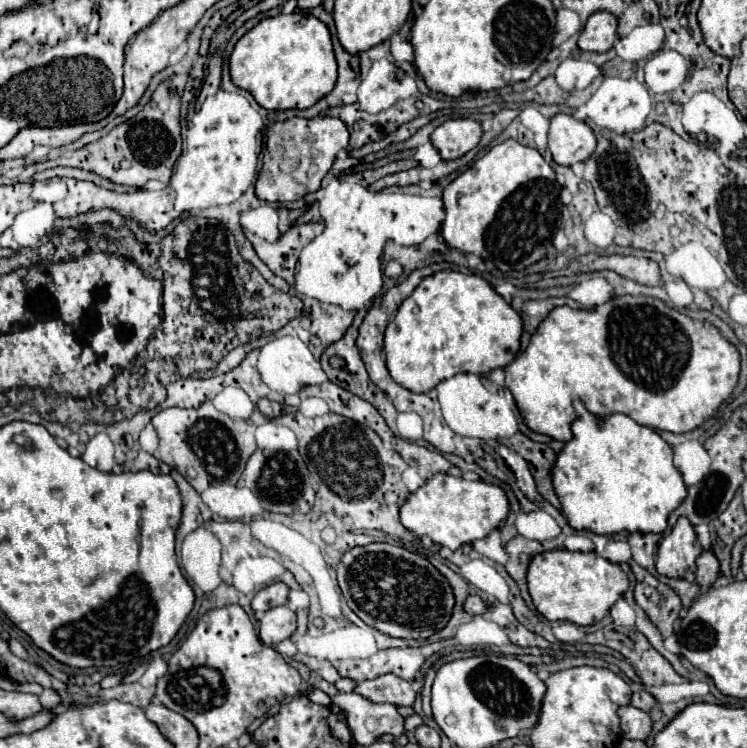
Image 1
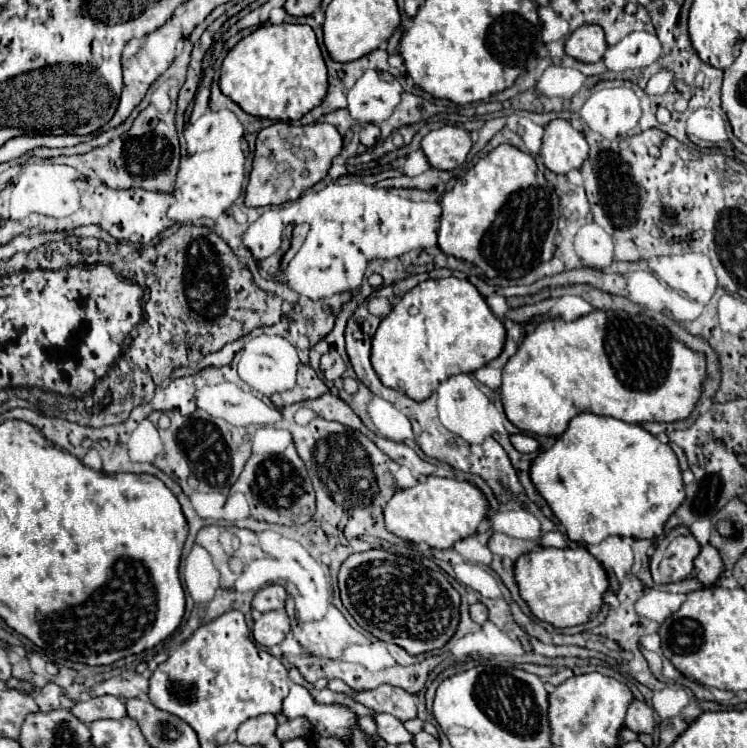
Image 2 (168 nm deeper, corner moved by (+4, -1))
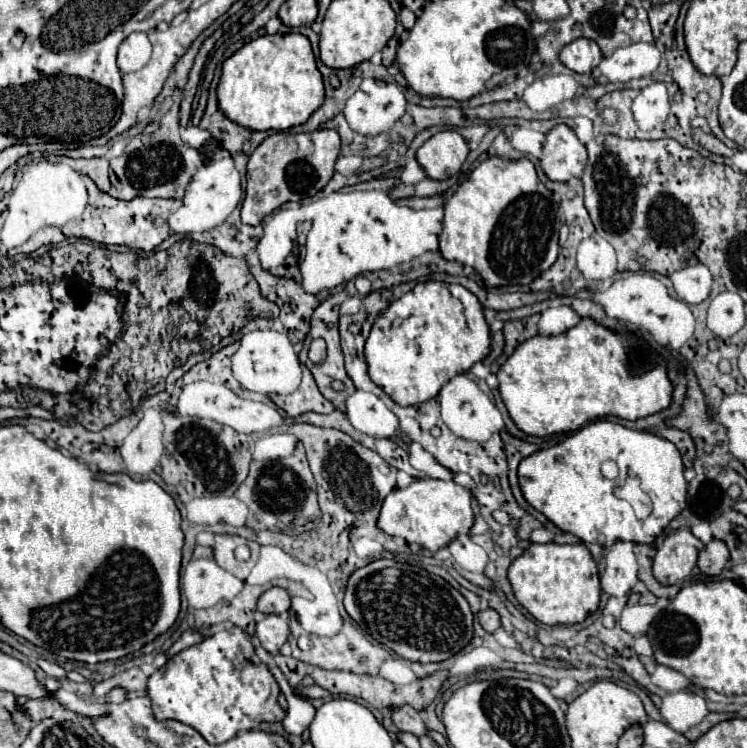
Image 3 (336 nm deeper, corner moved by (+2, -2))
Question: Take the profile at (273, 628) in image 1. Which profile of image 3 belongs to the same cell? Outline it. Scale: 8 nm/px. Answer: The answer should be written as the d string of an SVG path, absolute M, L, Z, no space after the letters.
M270 614L262 622L256 624L256 636L258 636L262 648L268 650L272 656L276 656L280 652L288 634L290 634L290 628L288 628L286 616Z

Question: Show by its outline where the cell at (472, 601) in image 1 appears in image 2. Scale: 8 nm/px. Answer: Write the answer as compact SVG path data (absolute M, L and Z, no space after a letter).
M478 601L478 603L470 605L470 617L472 617L472 621L476 621L476 623L482 625L488 619L488 609Z

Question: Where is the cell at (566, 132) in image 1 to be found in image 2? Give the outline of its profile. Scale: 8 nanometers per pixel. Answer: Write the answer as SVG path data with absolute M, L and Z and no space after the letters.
M554 119L544 131L540 155L550 171L568 173L570 169L580 169L588 159L588 143L568 121Z

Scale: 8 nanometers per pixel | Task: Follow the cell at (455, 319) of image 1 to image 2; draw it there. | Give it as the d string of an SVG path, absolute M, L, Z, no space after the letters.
M428 279L408 291L394 305L392 313L382 319L376 335L372 337L372 367L386 387L402 391L414 401L424 401L446 377L474 373L496 359L504 349L504 335L504 323L492 313L480 291L468 279Z

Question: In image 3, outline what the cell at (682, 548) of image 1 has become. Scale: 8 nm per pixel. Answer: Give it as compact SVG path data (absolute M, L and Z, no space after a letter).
M680 528L668 534L654 556L654 578L668 586L686 580L696 566L696 556L704 544L690 532L690 528Z

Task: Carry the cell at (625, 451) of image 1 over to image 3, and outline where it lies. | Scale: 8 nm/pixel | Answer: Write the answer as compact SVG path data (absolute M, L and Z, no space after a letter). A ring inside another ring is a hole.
M608 420L590 422L564 442L526 456L526 460L518 466L518 482L526 502L560 530L572 532L586 544L604 546L616 540L652 544L672 518L684 510L688 488L680 452L674 444L670 444L670 440L662 440L650 432L630 430ZM608 460L618 466L618 478L614 480L602 476L600 470L600 466ZM630 470L632 476L638 476L642 490L654 504L654 510L646 520L638 520L632 506L616 494Z

